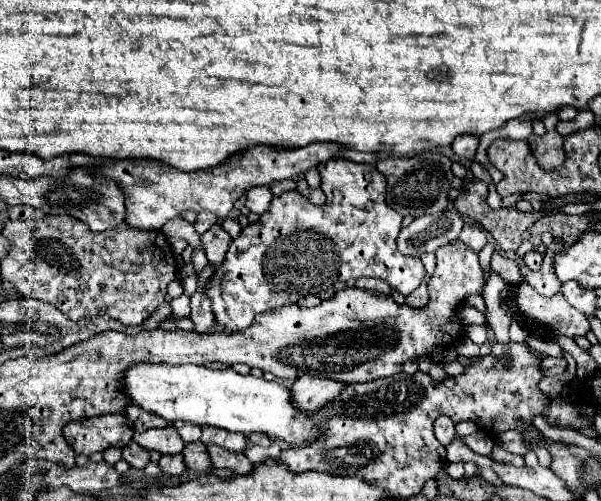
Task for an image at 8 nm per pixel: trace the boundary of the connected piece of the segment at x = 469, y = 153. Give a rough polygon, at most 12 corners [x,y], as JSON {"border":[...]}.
{"border":[[458,135],[452,143],[454,153],[472,161],[480,137]]}

